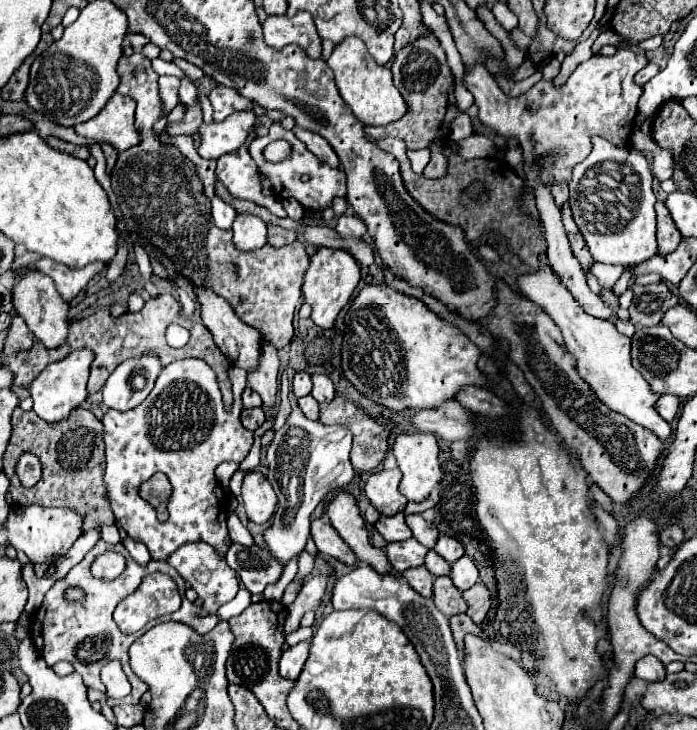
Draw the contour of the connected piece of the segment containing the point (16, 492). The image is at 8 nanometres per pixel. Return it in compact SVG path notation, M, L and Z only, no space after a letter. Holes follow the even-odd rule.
M16 408L16 410L14 410L14 414L12 414L12 438L10 438L8 450L6 450L6 454L4 454L4 474L6 474L6 476L10 478L10 482L12 482L12 486L10 486L10 494L12 494L12 498L14 498L14 506L18 506L18 508L26 508L26 506L32 506L32 504L38 504L38 506L66 506L66 508L70 508L70 510L74 510L74 512L78 512L78 514L84 516L84 530L96 528L98 524L112 524L112 522L114 522L114 512L112 512L112 508L110 508L110 500L108 500L108 496L106 496L106 484L104 484L104 480L102 480L102 476L104 476L104 466L106 466L106 458L104 458L102 422L100 422L90 410L86 410L86 408L76 408L74 412L70 412L70 416L68 416L66 420L60 420L60 422L56 422L56 424L48 424L48 422L44 422L44 420L42 420L40 416L36 416L32 410L30 410L30 412L24 412L22 408ZM20 452L22 452L22 454L30 452L30 454L38 456L38 458L40 458L40 464L42 464L42 478L40 478L38 484L32 486L32 488L24 488L24 486L20 484L20 480L18 480L16 464L18 464L18 458L22 456Z

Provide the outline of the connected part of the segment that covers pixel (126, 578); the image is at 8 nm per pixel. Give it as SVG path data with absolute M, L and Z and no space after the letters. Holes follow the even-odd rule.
M98 540L96 546L86 554L86 558L84 558L80 564L76 564L62 580L58 580L58 582L46 592L44 602L42 602L42 606L38 608L36 618L32 620L32 638L34 638L34 644L36 644L36 648L40 650L42 658L46 660L46 664L54 666L54 664L60 662L60 660L70 662L70 664L74 666L74 670L84 678L84 684L86 684L88 688L96 688L96 690L100 690L100 692L106 692L106 686L104 686L102 680L100 680L100 668L102 668L106 662L110 662L112 658L120 658L122 666L124 666L124 672L126 672L126 676L128 676L128 680L130 680L130 684L132 684L132 692L130 692L130 696L126 696L126 698L122 698L122 700L108 698L106 702L108 702L108 706L116 706L116 704L120 704L120 702L124 702L124 704L138 704L140 696L148 690L148 684L146 684L146 682L140 682L140 680L136 678L134 670L130 668L130 656L128 656L130 644L132 644L140 634L144 634L148 628L160 624L160 622L180 622L180 624L190 626L190 628L192 628L194 632L198 632L198 634L208 634L208 632L220 622L220 618L218 618L216 614L206 614L204 618L198 618L198 614L200 614L200 606L196 606L194 602L190 602L190 600L184 596L184 580L182 580L182 576L180 576L172 566L168 566L164 560L150 560L146 566L140 566L140 564L134 562L134 558L128 554L128 550L122 546L122 542L120 542L120 544L108 544L108 542L104 542L104 540ZM106 550L120 552L120 554L126 558L126 570L124 570L116 580L98 580L98 578L94 578L94 576L90 574L90 564L92 564L92 560L94 560L98 554L106 552ZM150 572L164 572L164 574L170 574L170 576L176 580L178 590L180 590L180 594L182 594L182 606L180 606L174 614L170 614L170 616L164 616L164 618L158 618L158 620L148 622L148 624L146 624L142 630L138 630L136 634L122 634L122 632L118 630L118 626L114 624L112 612L114 612L114 608L116 608L128 594L132 594L132 592L140 586L142 578L144 578L146 574L150 574ZM68 588L80 588L80 590L84 592L84 602L70 602L70 600L66 600L64 594L66 594Z

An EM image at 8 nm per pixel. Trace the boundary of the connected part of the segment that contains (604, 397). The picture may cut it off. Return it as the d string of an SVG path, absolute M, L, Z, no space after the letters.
M542 264L542 270L536 274L520 276L518 280L520 290L526 298L536 302L542 310L548 312L548 316L554 320L554 324L562 330L564 342L568 352L576 356L576 368L580 376L590 384L594 394L612 410L624 414L632 422L652 430L662 442L666 442L672 434L672 426L660 418L660 414L654 410L654 402L658 400L658 394L650 390L646 380L638 370L634 370L631 362L632 339L620 334L616 326L610 320L598 320L594 316L588 316L580 304L572 298L572 294L562 288L558 276L550 268L550 264Z

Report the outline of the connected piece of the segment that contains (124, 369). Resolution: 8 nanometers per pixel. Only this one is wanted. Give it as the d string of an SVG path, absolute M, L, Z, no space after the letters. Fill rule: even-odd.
M142 356L142 358L130 358L122 362L106 380L102 394L104 394L104 404L108 408L126 412L142 404L146 396L152 392L154 382L160 374L162 366L156 356ZM142 374L144 386L136 388L134 386L134 376Z

